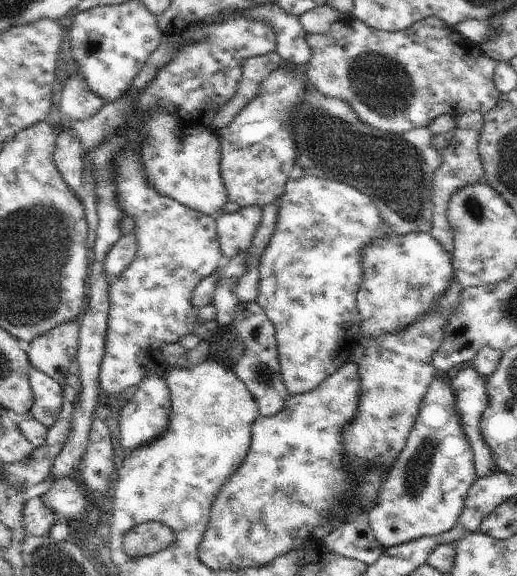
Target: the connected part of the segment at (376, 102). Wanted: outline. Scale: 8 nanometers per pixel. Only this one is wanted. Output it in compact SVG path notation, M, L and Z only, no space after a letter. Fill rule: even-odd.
M350 16L339 19L339 21L330 25L330 29L326 34L307 34L306 42L310 45L311 50L311 57L304 65L307 83L328 98L339 98L344 102L349 102L349 106L352 107L360 122L385 133L404 134L417 128L427 128L440 115L450 115L455 119L462 113L467 112L479 112L485 115L495 107L501 94L494 84L494 71L498 62L488 58L475 42L463 37L458 31L453 30L442 19L435 16L415 22L407 29L396 32L375 29L360 19Z

